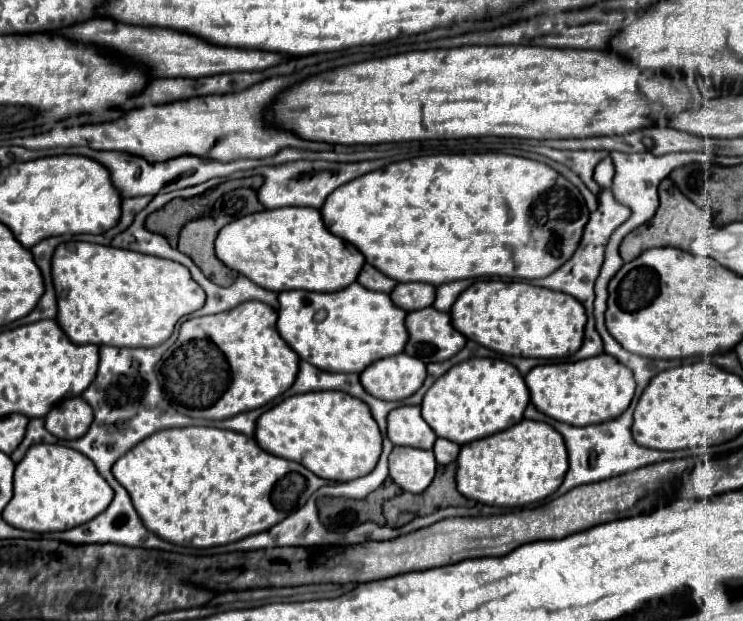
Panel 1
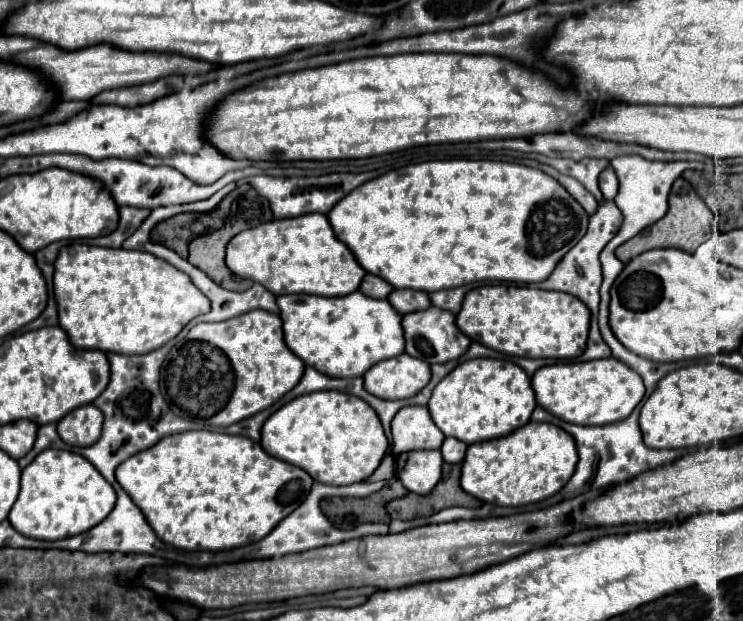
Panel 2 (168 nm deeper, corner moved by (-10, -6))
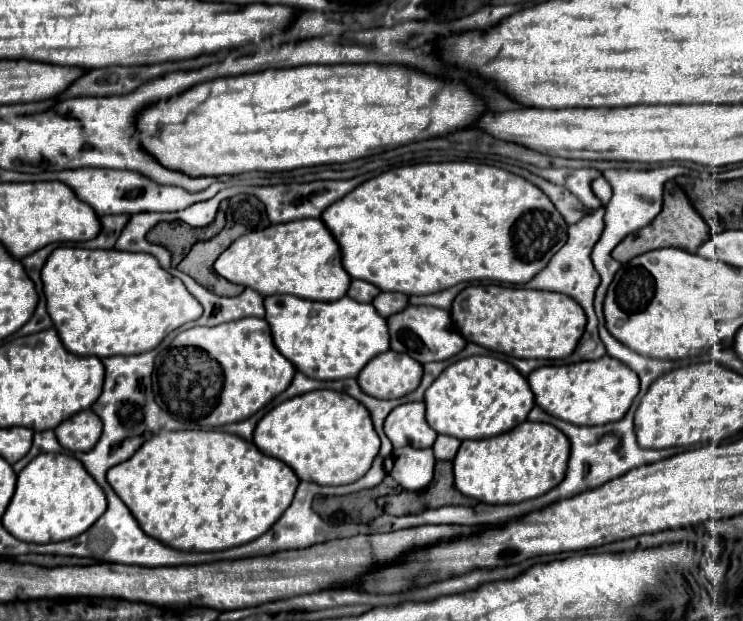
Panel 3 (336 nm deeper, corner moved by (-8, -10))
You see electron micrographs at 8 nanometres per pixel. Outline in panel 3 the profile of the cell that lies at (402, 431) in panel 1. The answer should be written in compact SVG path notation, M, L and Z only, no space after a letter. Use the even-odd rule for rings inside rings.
M407 402L397 406L385 418L385 434L395 448L399 446L431 448L433 440L437 438L437 432L425 420L423 402Z

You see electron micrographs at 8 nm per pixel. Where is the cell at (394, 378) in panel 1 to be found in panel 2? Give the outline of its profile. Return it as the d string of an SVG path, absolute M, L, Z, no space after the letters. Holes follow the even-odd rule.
M401 354L379 362L365 376L365 390L383 400L405 400L421 392L431 380L429 364Z

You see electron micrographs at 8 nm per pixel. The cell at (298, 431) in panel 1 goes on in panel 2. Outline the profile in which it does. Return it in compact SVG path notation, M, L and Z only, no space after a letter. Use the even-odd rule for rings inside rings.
M325 390L299 396L279 408L261 430L261 446L271 456L303 468L321 484L347 486L369 478L387 452L387 436L375 410L361 398Z

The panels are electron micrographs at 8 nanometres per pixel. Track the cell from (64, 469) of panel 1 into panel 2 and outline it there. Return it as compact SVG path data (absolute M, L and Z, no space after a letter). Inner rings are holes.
M43 450L21 476L21 492L9 512L17 532L37 540L69 538L103 522L115 508L113 486L83 456L69 450Z

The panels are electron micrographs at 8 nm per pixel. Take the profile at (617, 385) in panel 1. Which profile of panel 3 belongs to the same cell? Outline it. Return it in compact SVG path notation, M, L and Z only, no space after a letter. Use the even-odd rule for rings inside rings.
M611 356L565 366L543 366L533 370L527 380L537 406L541 406L547 414L577 426L599 426L621 420L633 398L639 394L637 374L627 364Z

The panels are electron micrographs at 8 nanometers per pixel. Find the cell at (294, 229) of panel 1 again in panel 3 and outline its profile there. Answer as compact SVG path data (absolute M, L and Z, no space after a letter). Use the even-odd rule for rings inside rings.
M295 220L249 232L237 238L217 258L213 268L225 280L249 286L261 296L293 294L307 300L333 302L343 298L351 284L351 276L341 264L339 244L321 220Z

